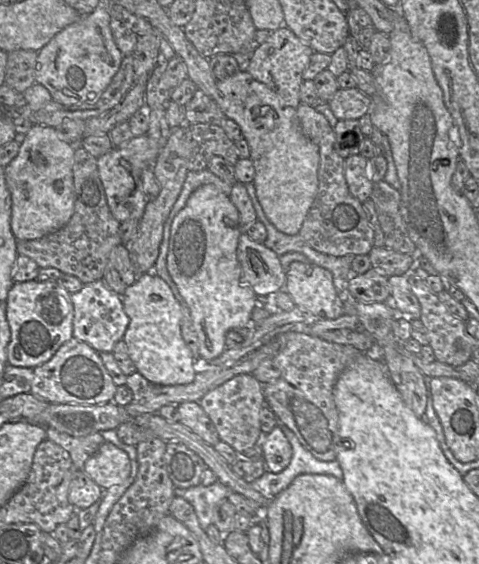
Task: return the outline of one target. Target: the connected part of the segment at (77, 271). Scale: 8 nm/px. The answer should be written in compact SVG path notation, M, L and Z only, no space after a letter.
M81 146L76 147L74 154L73 180L75 203L69 222L60 230L40 239L17 241L17 253L31 258L40 268L56 268L87 284L103 280L108 256L115 246L121 244L121 223L114 218L108 206L97 158Z

